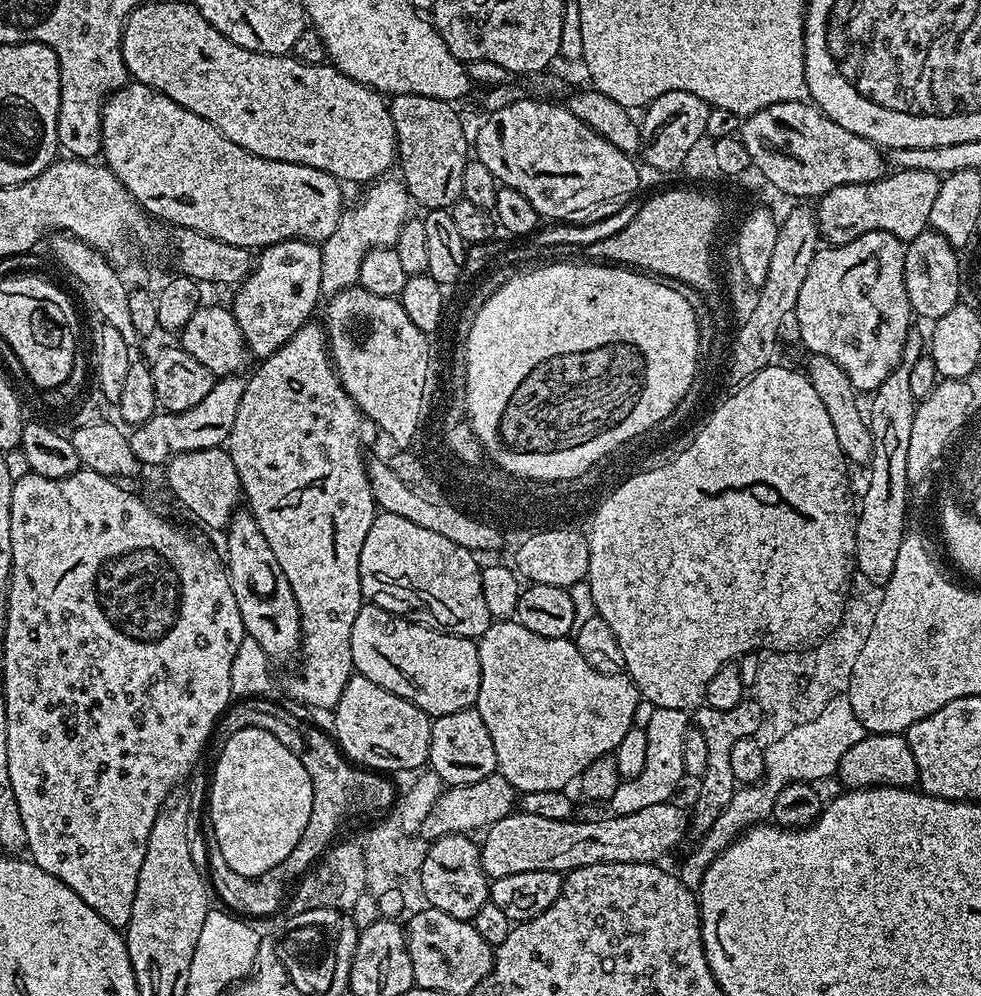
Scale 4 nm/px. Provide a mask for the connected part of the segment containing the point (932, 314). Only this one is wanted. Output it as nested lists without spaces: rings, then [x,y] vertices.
[[[925,230],[905,245],[903,260],[903,280],[907,300],[913,313],[920,319],[934,322],[938,317],[948,314],[959,303],[960,282],[958,280],[958,256],[951,244],[941,235]]]

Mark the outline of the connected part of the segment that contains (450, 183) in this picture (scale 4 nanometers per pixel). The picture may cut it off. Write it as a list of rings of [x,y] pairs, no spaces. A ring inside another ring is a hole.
[[[418,94],[392,96],[388,112],[394,122],[398,169],[409,197],[424,210],[451,209],[462,197],[462,170],[470,158],[470,136],[464,133],[464,124],[446,100],[426,98]]]

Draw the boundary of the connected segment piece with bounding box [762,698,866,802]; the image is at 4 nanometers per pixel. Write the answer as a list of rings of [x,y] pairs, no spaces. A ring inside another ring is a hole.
[[[848,700],[823,701],[822,709],[817,716],[801,719],[799,723],[791,725],[787,730],[779,733],[780,737],[764,748],[764,784],[765,801],[772,801],[782,790],[782,786],[797,782],[817,782],[823,776],[837,771],[842,754],[854,742],[858,742],[866,735],[862,722],[854,714]]]

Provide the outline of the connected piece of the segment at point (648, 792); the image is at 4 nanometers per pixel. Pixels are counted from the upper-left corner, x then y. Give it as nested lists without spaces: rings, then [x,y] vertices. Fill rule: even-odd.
[[[656,708],[655,711],[653,711],[653,716],[649,718],[648,724],[646,723],[646,727],[644,728],[645,736],[646,736],[646,758],[645,758],[645,765],[642,766],[641,773],[638,774],[636,777],[632,779],[621,779],[616,785],[616,789],[614,790],[613,794],[611,797],[609,797],[606,801],[607,807],[610,806],[612,808],[610,809],[611,815],[614,816],[621,816],[622,814],[634,814],[634,810],[642,810],[646,806],[654,806],[655,804],[663,804],[665,801],[669,799],[668,796],[672,792],[672,787],[675,786],[676,783],[679,782],[680,779],[685,779],[686,773],[684,771],[684,766],[683,766],[683,758],[682,758],[682,750],[683,750],[683,734],[685,728],[689,727],[690,720],[687,715],[681,709],[679,708]]]

